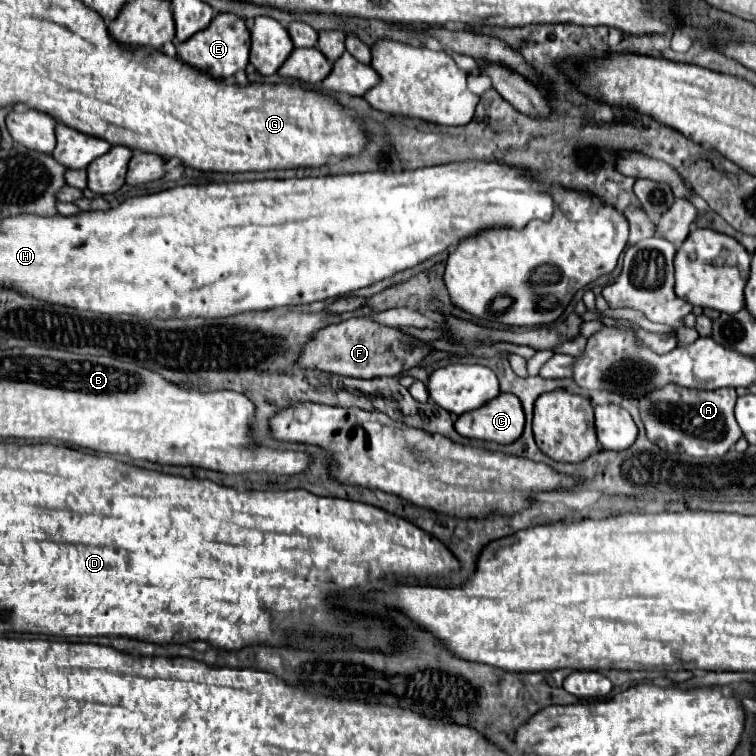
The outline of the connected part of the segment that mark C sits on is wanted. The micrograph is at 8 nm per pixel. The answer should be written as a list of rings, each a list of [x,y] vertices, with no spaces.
[[[500,394],[484,408],[466,412],[456,418],[456,432],[466,438],[512,444],[524,428],[522,404],[512,394]]]

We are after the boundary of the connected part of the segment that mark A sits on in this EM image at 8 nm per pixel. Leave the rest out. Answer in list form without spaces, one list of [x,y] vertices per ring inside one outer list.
[[[668,384],[668,388],[658,388],[656,392],[638,398],[638,410],[648,440],[668,452],[684,452],[698,458],[724,456],[730,446],[738,442],[742,432],[738,422],[734,420],[734,404],[734,388],[690,390],[676,388],[676,384]]]

